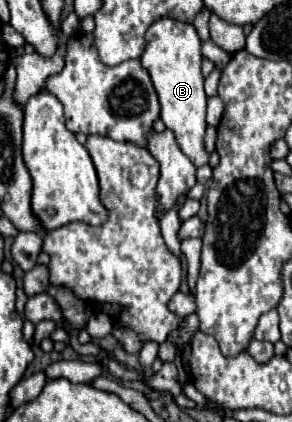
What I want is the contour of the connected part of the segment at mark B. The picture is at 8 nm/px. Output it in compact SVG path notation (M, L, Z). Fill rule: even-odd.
M160 18L156 20L148 32L144 34L146 48L140 56L142 66L148 70L156 94L162 106L162 122L168 130L174 132L180 150L194 162L194 166L208 164L208 154L204 150L204 132L206 132L206 94L204 94L204 78L200 72L202 54L200 54L200 38L192 24Z

